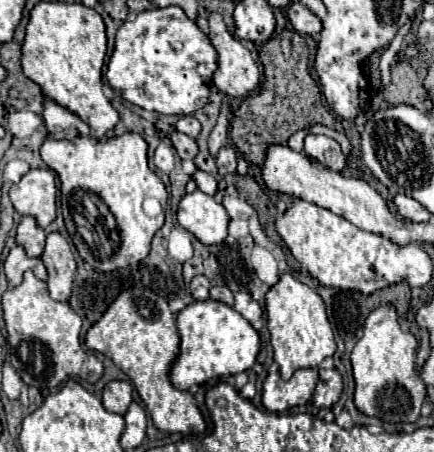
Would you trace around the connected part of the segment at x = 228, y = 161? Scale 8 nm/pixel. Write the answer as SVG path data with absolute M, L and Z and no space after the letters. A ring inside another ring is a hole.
M226 145L218 151L216 155L216 163L218 163L218 171L220 175L232 175L236 171L236 149L232 145Z

